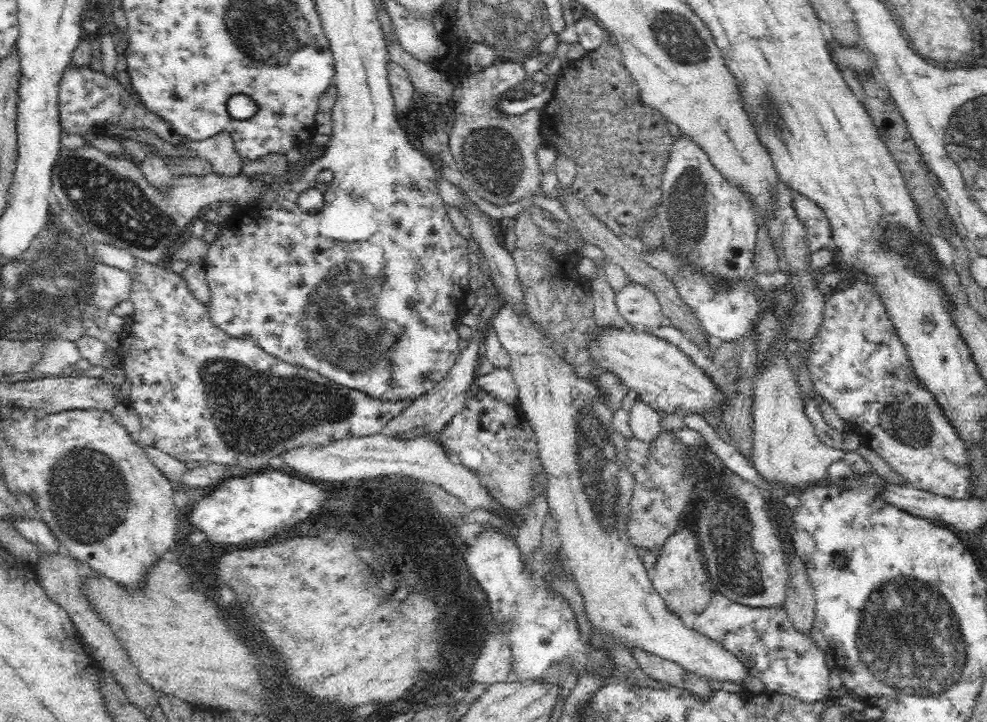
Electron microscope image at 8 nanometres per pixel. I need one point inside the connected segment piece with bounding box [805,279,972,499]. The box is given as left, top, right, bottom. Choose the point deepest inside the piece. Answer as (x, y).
(856, 362)

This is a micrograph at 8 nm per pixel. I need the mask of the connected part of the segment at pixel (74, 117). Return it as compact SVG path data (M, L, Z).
M89 66L66 67L62 80L59 82L58 106L60 126L63 132L85 136L86 134L104 134L104 126L118 124L131 129L150 129L163 141L175 147L188 146L188 138L182 137L172 131L171 124L160 118L155 112L149 111L142 103L132 99L132 95L117 81L103 71L96 71Z

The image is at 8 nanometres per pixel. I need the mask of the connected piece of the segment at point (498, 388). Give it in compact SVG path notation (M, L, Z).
M494 368L485 375L477 375L476 380L482 390L505 400L508 404L519 403L519 388L509 368Z

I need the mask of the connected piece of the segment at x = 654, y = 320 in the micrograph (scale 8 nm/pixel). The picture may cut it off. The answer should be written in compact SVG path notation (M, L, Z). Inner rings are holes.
M628 282L615 294L615 303L628 324L637 329L654 330L664 318L657 296L645 286Z

